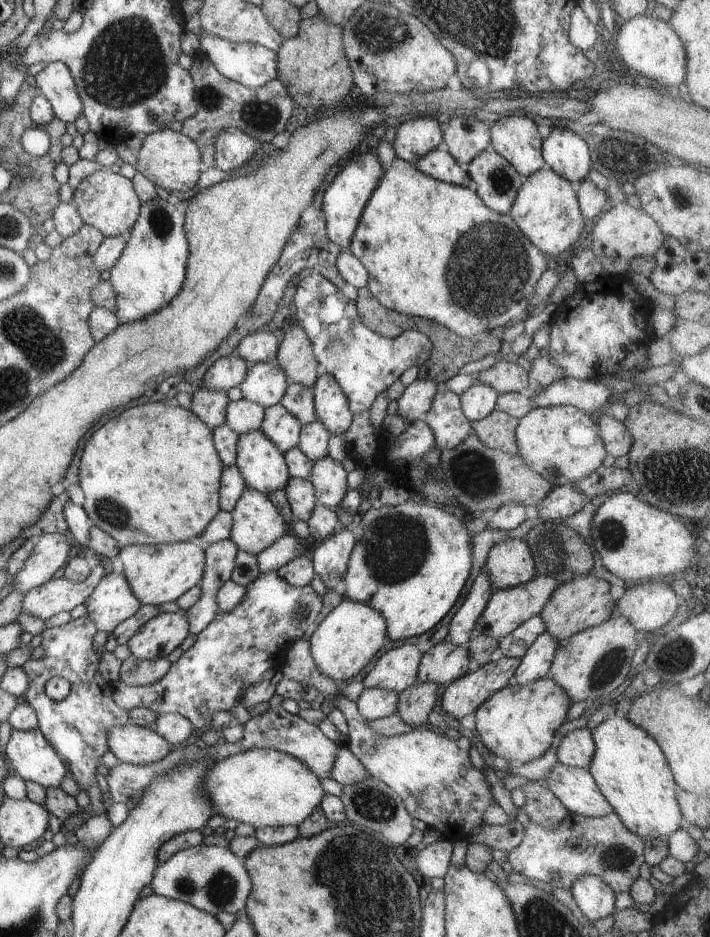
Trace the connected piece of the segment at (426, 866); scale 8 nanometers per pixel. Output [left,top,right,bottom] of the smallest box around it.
[411,837,453,882]

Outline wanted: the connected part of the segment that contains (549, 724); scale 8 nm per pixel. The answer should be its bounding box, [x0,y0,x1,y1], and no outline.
[476,679,571,764]

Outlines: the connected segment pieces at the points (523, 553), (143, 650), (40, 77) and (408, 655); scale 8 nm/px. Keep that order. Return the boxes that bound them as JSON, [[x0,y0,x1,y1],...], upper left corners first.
[[484,539,537,590],[127,612,189,660],[36,61,83,123],[361,644,422,694]]

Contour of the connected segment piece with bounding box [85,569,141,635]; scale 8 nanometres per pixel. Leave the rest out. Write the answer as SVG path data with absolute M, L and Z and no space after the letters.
M119 569L104 576L85 604L87 616L97 631L106 631L109 635L141 607Z

